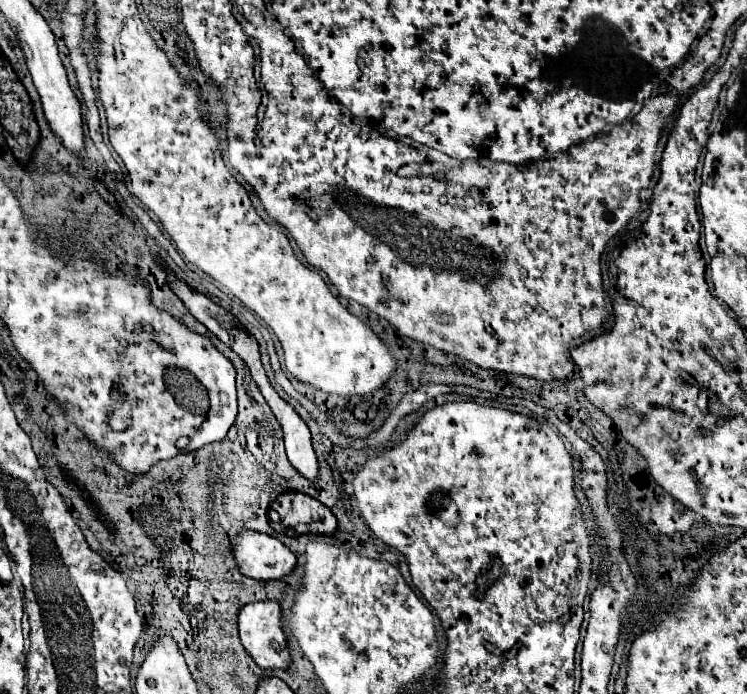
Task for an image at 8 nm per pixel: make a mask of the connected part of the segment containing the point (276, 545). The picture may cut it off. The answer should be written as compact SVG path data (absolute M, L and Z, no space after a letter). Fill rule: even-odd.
M243 531L233 543L233 555L241 573L259 581L283 579L297 565L297 557L289 547L277 537L257 531Z

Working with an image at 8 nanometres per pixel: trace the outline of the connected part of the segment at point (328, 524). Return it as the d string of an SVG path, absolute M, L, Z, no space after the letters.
M283 493L269 507L269 523L277 533L297 535L335 535L335 515L317 499L303 493Z

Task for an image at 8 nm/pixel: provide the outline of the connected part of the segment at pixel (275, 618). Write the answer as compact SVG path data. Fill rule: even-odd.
M257 601L247 603L239 611L239 637L245 651L253 657L253 661L267 671L273 669L289 669L291 651L287 645L287 637L281 627L281 605L277 601Z

